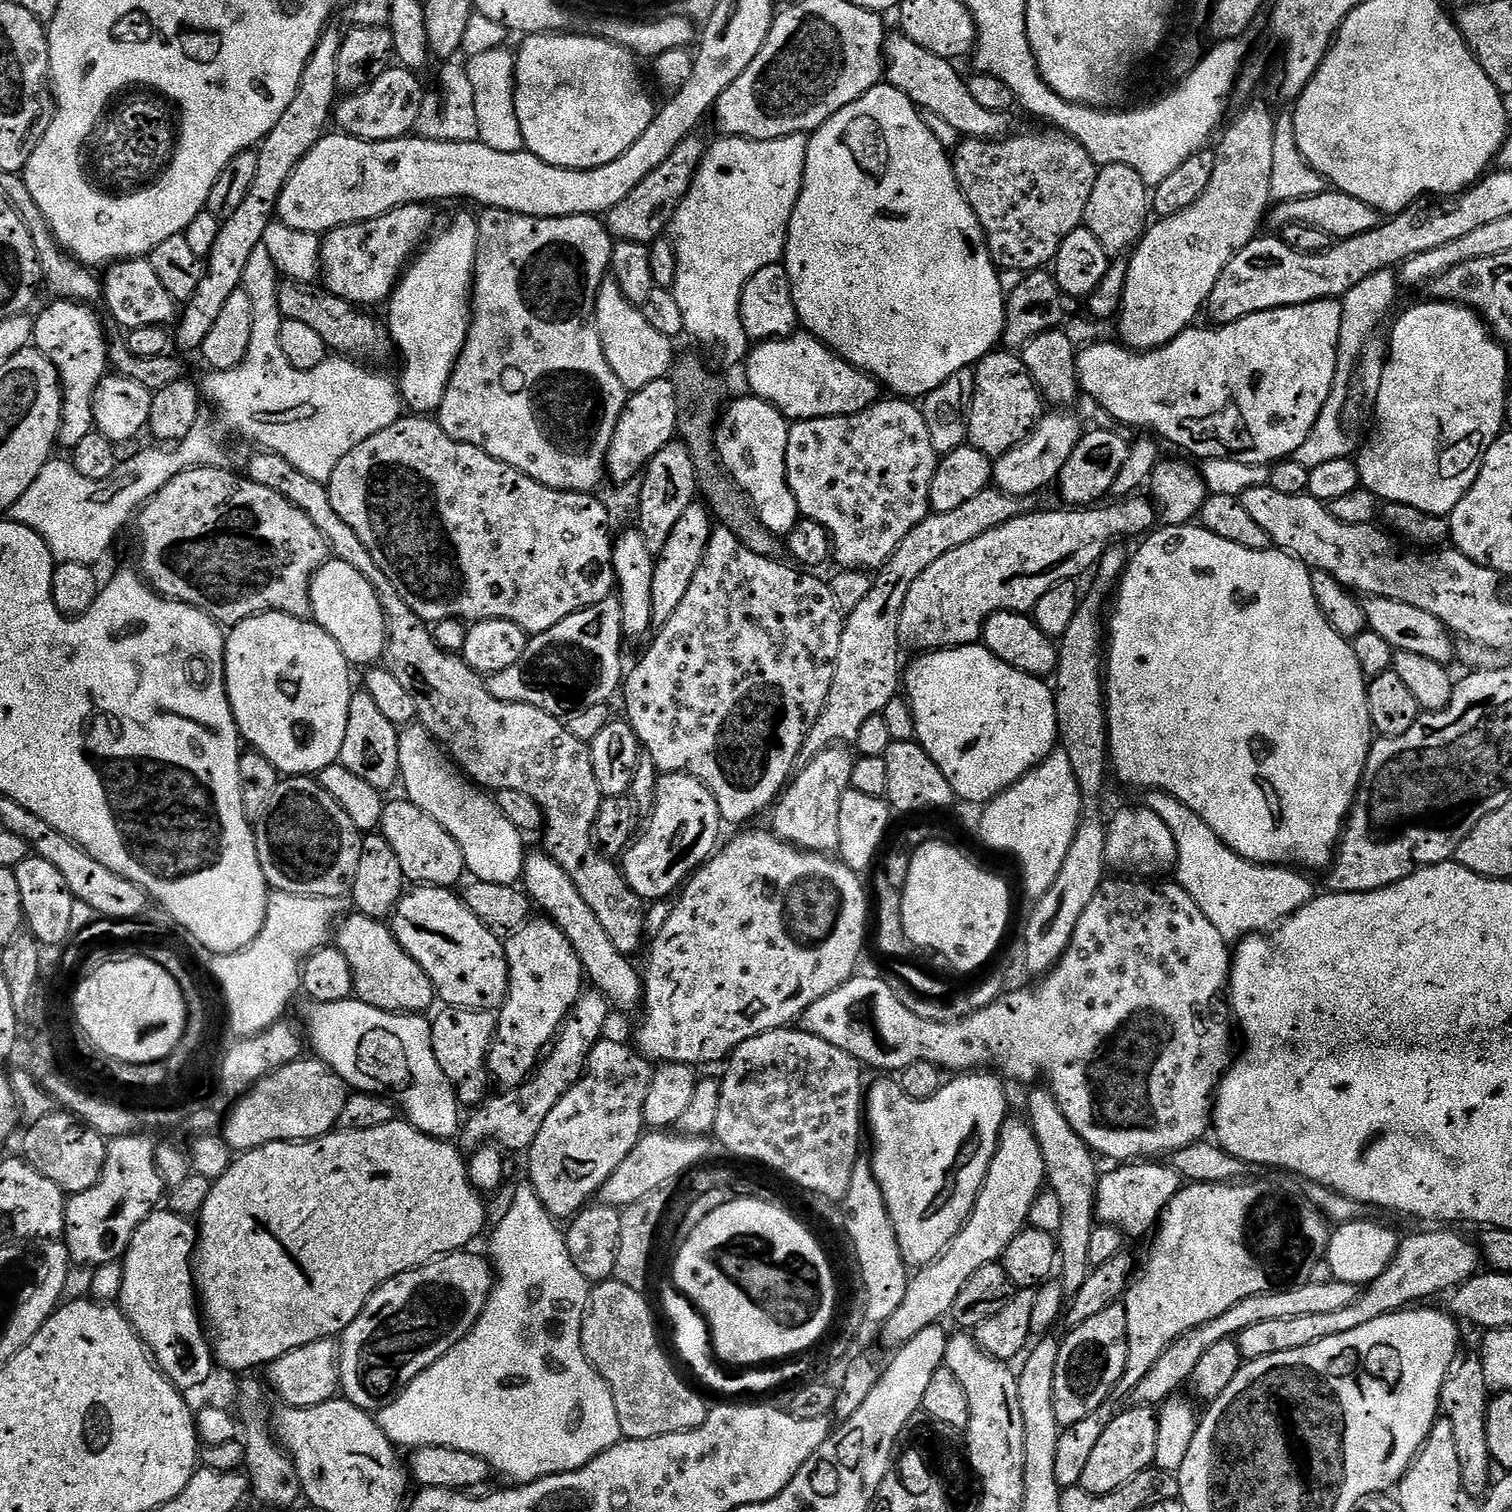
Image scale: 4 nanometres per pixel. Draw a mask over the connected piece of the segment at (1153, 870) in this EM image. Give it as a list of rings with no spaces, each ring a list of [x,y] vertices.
[[[1143,806],[1124,808],[1113,820],[1106,824],[1106,864],[1109,869],[1117,868],[1117,873],[1128,878],[1160,878],[1163,872],[1171,873],[1176,867],[1178,846],[1170,826],[1158,818],[1150,809]]]

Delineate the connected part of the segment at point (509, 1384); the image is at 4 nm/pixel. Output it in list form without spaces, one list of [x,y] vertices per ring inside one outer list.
[[[530,1182],[523,1183],[516,1184],[517,1194],[502,1224],[490,1232],[490,1237],[492,1237],[490,1260],[494,1265],[494,1283],[492,1297],[486,1302],[486,1310],[482,1310],[478,1322],[472,1327],[470,1334],[466,1334],[466,1338],[458,1342],[458,1346],[442,1354],[442,1358],[434,1362],[434,1366],[422,1370],[422,1374],[418,1374],[414,1382],[406,1385],[403,1392],[386,1407],[381,1408],[378,1413],[380,1429],[384,1431],[386,1438],[390,1438],[393,1444],[401,1449],[415,1450],[434,1446],[462,1450],[466,1454],[474,1454],[482,1458],[488,1463],[493,1473],[501,1472],[502,1475],[509,1476],[512,1479],[509,1481],[517,1485],[529,1484],[547,1476],[578,1470],[594,1458],[598,1458],[598,1454],[613,1448],[622,1439],[618,1426],[618,1410],[614,1410],[614,1394],[610,1394],[610,1386],[596,1373],[596,1367],[586,1358],[582,1346],[582,1322],[588,1305],[590,1281],[584,1277],[582,1270],[578,1270],[578,1266],[574,1266],[565,1233],[556,1225],[559,1223],[548,1213],[546,1206],[542,1206],[542,1198],[538,1198],[534,1186]]]

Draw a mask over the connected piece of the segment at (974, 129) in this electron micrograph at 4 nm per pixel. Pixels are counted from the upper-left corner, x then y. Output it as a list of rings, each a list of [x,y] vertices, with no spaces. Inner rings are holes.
[[[902,34],[895,35],[889,35],[884,41],[886,80],[910,97],[917,108],[938,114],[938,118],[950,122],[950,126],[954,126],[961,137],[970,140],[1002,140],[1013,131],[1008,112],[991,112],[986,110],[986,106],[974,102],[967,79],[963,75],[960,77],[953,61],[943,60],[938,54],[930,54],[930,50],[922,50],[918,42],[910,42],[910,38]]]

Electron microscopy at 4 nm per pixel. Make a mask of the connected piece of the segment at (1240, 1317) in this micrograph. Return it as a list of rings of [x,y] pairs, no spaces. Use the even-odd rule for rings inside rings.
[[[1330,1280],[1327,1283],[1296,1282],[1291,1286],[1285,1286],[1279,1290],[1254,1294],[1250,1298],[1242,1298],[1230,1310],[1223,1314],[1218,1314],[1218,1318],[1210,1318],[1202,1326],[1194,1326],[1186,1330],[1150,1366],[1146,1378],[1138,1382],[1138,1386],[1133,1390],[1130,1400],[1136,1406],[1163,1406],[1177,1395],[1180,1387],[1187,1385],[1194,1374],[1194,1366],[1198,1366],[1202,1354],[1210,1350],[1210,1346],[1215,1346],[1217,1342],[1231,1340],[1239,1337],[1242,1330],[1250,1326],[1258,1326],[1258,1322],[1270,1322],[1273,1318],[1306,1318],[1314,1314],[1338,1314],[1338,1310],[1346,1310],[1358,1299],[1357,1285],[1341,1280]]]

